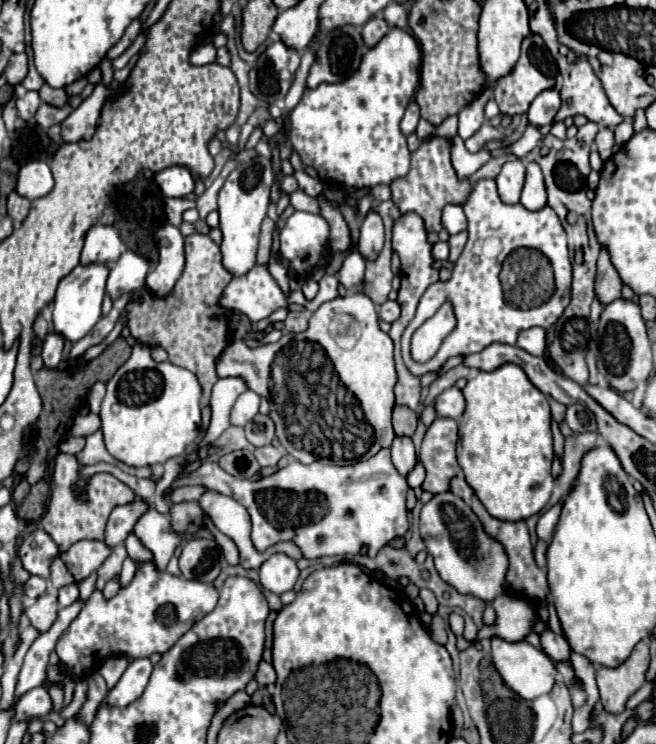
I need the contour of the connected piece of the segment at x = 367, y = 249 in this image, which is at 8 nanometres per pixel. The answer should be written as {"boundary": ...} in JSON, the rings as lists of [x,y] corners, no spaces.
{"boundary":[[[368,212],[360,228],[356,250],[364,260],[376,260],[382,246],[384,246],[384,224],[376,212]]]}

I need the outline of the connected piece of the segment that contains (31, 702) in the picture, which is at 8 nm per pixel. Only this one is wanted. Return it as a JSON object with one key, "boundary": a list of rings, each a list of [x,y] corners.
{"boundary":[[[38,686],[30,692],[26,692],[16,704],[14,704],[14,720],[26,720],[26,718],[46,718],[52,712],[52,698],[46,690],[46,686]]]}

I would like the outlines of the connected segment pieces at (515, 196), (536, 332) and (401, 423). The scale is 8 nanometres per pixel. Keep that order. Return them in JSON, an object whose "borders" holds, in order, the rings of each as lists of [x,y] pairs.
{"borders":[[[[510,160],[502,166],[500,174],[496,176],[498,184],[498,196],[506,204],[518,204],[520,202],[520,192],[524,186],[524,176],[526,176],[526,166],[522,160]]],[[[530,328],[528,332],[520,332],[516,346],[530,352],[532,356],[544,356],[546,350],[546,332],[542,328]]],[[[400,404],[394,406],[392,424],[398,436],[412,436],[416,430],[416,422],[418,422],[418,416],[414,410],[410,410],[408,406],[400,406]]]]}

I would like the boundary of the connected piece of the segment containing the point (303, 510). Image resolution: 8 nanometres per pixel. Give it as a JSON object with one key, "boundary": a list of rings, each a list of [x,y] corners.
{"boundary":[[[382,448],[376,456],[364,460],[364,462],[356,462],[352,466],[326,466],[322,462],[312,462],[312,464],[302,464],[298,460],[290,462],[288,466],[276,470],[274,474],[266,476],[266,478],[258,478],[258,480],[246,480],[246,478],[236,478],[236,476],[230,476],[228,472],[224,472],[218,464],[212,464],[212,462],[206,462],[202,464],[200,468],[196,468],[194,472],[190,474],[178,474],[176,480],[172,482],[172,486],[168,488],[168,492],[172,488],[180,488],[180,486],[194,486],[194,484],[204,484],[208,488],[212,488],[214,492],[220,492],[220,494],[226,494],[226,496],[232,496],[234,500],[238,500],[250,514],[252,518],[252,544],[258,552],[264,552],[266,548],[274,546],[276,542],[294,542],[300,550],[302,550],[302,556],[304,558],[322,558],[322,556],[338,556],[338,554],[360,554],[360,548],[362,546],[368,546],[368,556],[374,558],[378,554],[380,548],[384,548],[388,542],[392,542],[394,538],[398,536],[404,536],[404,532],[408,530],[408,510],[406,510],[406,490],[408,490],[408,484],[406,484],[406,478],[400,476],[400,472],[396,472],[394,464],[390,462],[390,450],[388,448]]]}

